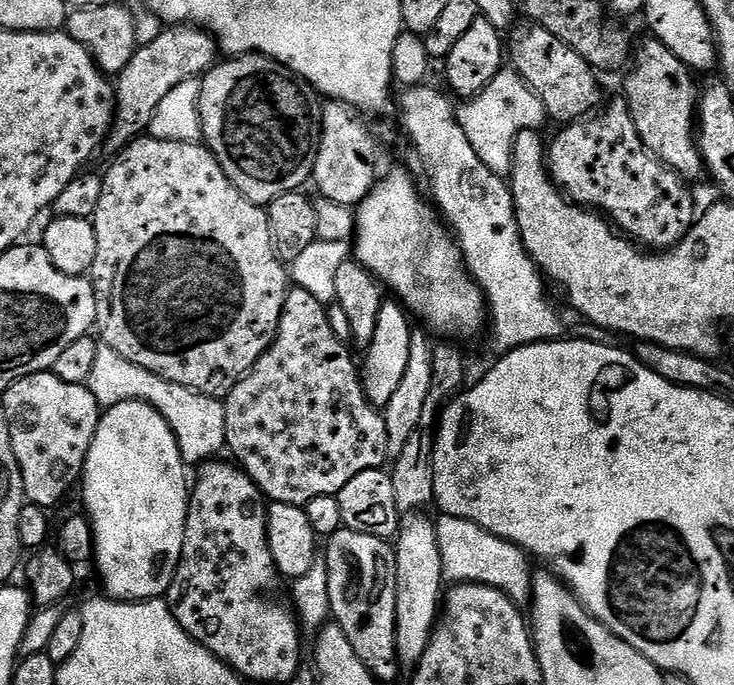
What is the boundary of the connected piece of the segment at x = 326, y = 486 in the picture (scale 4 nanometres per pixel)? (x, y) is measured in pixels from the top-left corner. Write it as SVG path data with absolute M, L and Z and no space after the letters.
M293 287L284 303L282 318L274 342L262 354L262 358L258 358L258 362L250 369L247 376L239 380L234 386L234 390L230 390L230 394L223 401L224 413L226 414L226 438L224 442L227 451L232 451L233 457L231 456L231 459L243 468L244 473L259 486L261 492L271 503L303 506L310 502L310 498L339 497L342 486L346 486L346 482L350 482L350 478L358 478L358 474L362 474L366 470L384 468L389 463L386 422L381 409L367 400L360 384L361 373L358 371L357 361L356 364L352 361L352 356L348 353L348 347L349 345L340 340L338 334L334 334L334 330L330 327L330 318L328 317L326 305L318 298L314 298L314 294L310 294L310 290Z

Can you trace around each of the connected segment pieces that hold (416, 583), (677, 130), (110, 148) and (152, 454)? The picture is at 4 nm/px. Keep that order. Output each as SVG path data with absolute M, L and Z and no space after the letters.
M412 514L403 521L402 527L395 537L396 550L396 649L400 655L401 665L414 666L426 654L426 646L432 640L432 633L438 623L438 613L442 608L442 588L444 580L442 570L442 554L438 550L436 525L424 514Z
M648 34L645 37L641 44L639 41L635 45L622 99L632 111L638 138L642 138L653 156L677 172L681 180L693 182L705 171L704 157L694 139L694 125L698 120L698 87L692 81L694 72L655 36Z
M169 24L160 31L158 38L154 38L154 42L139 45L134 58L130 58L130 66L115 77L116 113L112 130L102 145L103 151L119 154L145 135L162 98L166 98L174 86L203 77L217 60L218 49L212 33L195 24Z
M127 400L118 406L107 409L100 417L100 425L94 434L94 442L90 442L90 450L86 454L84 463L84 475L82 477L82 489L84 488L84 508L92 525L92 542L94 545L94 565L100 571L104 579L104 588L109 597L121 602L135 602L137 600L158 600L167 597L170 586L174 582L174 574L178 570L178 562L182 558L182 546L184 545L184 531L186 530L186 518L188 517L188 502L190 499L190 476L182 454L178 450L178 442L174 438L174 430L162 418L162 414L154 406L150 406L141 400Z

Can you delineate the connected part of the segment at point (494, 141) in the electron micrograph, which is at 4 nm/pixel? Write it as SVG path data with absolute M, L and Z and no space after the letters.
M501 70L478 95L465 99L455 109L458 122L479 158L494 172L507 177L512 170L514 138L527 128L539 129L546 120L544 104L517 72Z

